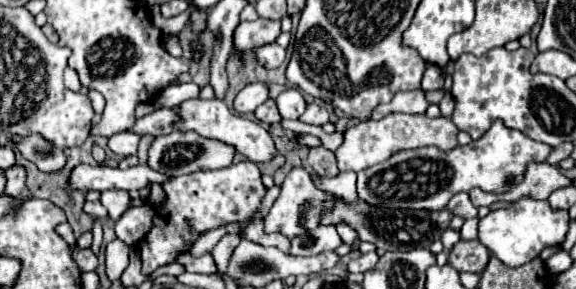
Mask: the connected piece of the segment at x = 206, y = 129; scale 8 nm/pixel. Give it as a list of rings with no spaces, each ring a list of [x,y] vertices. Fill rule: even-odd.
[[[190,99],[173,109],[180,117],[180,121],[174,123],[176,131],[196,131],[202,137],[210,137],[210,139],[218,139],[222,143],[234,145],[238,149],[238,153],[242,153],[246,159],[250,159],[254,163],[268,163],[278,155],[270,133],[266,129],[262,129],[258,123],[254,123],[242,115],[230,113],[230,109],[226,107],[226,103],[222,99]]]

